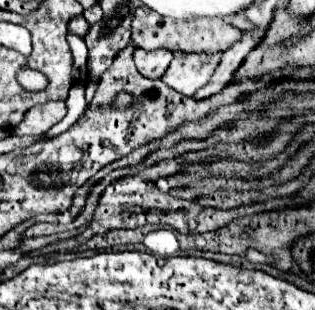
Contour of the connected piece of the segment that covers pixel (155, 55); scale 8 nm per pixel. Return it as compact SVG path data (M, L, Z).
M136 48L134 50L136 68L146 78L162 78L170 60L172 60L172 52L166 50L166 48L160 48L160 50Z

